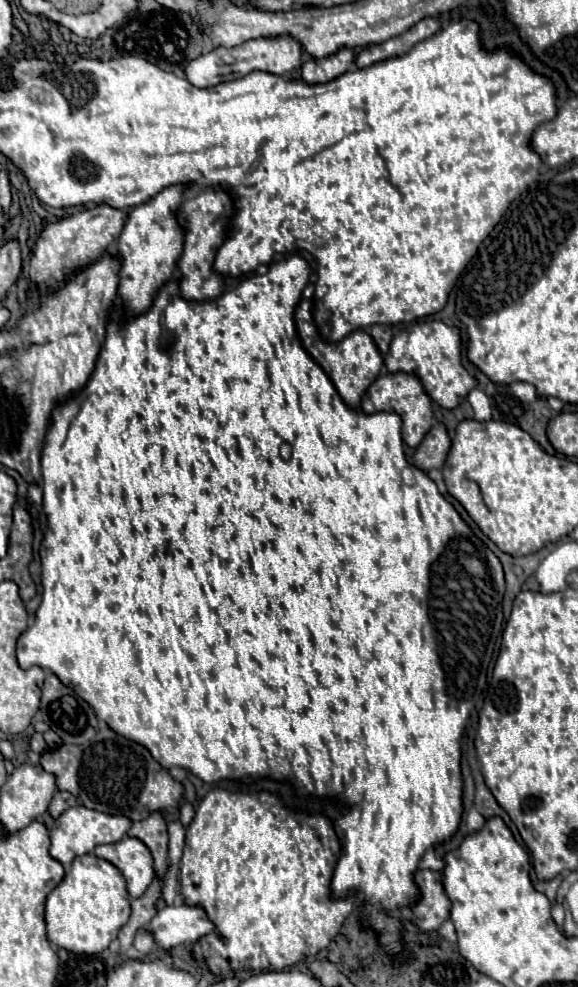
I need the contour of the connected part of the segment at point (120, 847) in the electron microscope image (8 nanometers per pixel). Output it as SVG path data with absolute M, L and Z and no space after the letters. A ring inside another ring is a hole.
M123 837L111 845L99 845L95 855L107 859L123 873L131 897L141 897L155 877L151 851L137 837Z

